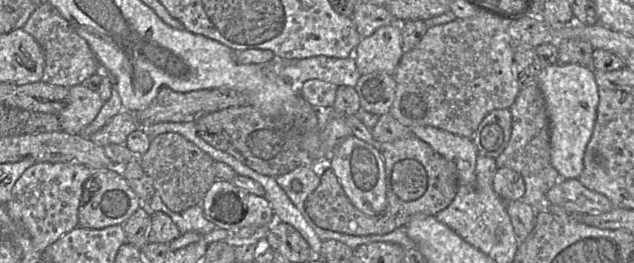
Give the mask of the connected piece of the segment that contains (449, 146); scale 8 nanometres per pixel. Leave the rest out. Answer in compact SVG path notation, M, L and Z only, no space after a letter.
M433 126L409 128L413 135L455 164L460 185L475 183L478 152L472 139Z

